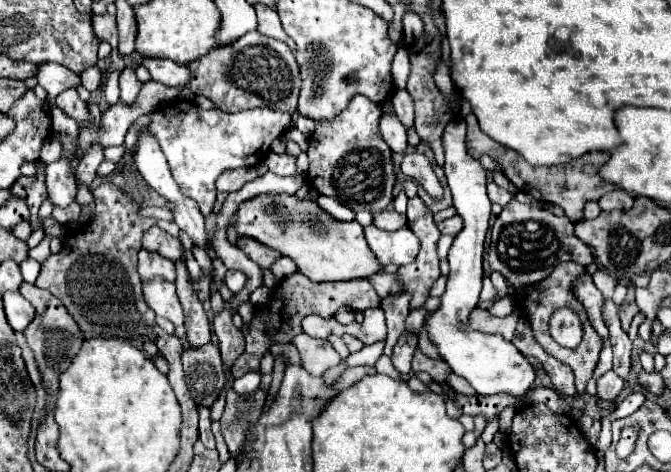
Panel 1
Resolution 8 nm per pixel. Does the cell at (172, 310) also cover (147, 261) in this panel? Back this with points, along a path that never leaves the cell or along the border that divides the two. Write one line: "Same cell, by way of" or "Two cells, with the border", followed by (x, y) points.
Two cells, with the border (142, 281), (148, 281), (149, 279), (153, 279), (153, 277), (162, 277), (163, 279), (175, 283)

